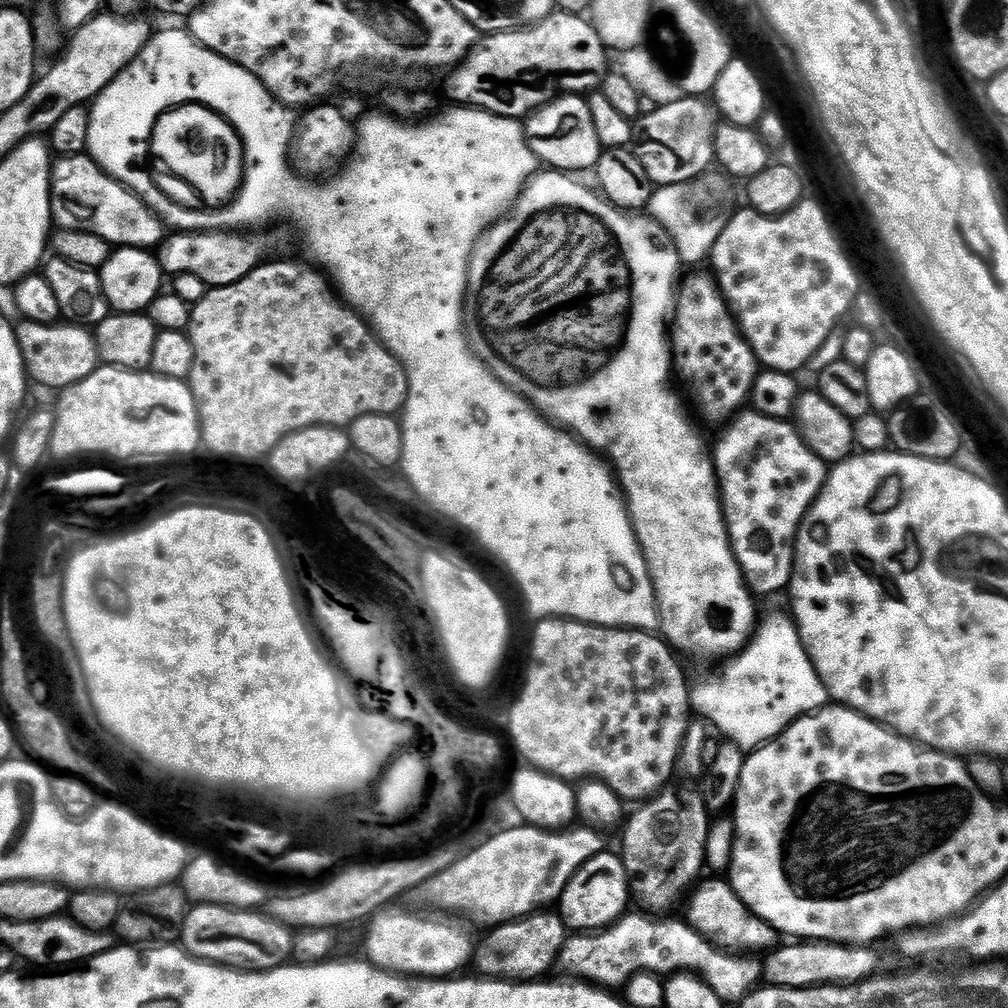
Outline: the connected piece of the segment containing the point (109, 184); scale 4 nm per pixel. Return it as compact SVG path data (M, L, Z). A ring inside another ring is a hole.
M87 154L62 156L52 166L52 219L63 231L98 234L107 244L152 250L165 239L166 228L140 198L100 169Z

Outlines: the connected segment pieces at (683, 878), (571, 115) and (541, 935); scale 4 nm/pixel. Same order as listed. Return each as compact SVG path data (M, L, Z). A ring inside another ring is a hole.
M684 786L681 792L665 790L641 803L622 828L622 859L628 871L630 896L635 907L637 904L641 913L652 918L671 917L675 913L672 911L685 903L690 889L701 879L700 871L706 868L710 813L699 791L688 788Z
M564 94L543 108L536 109L526 120L526 137L532 153L541 165L565 174L580 174L595 169L600 161L600 139L594 130L594 118L590 118L590 106L580 94Z
M537 910L523 920L512 920L509 924L497 924L481 944L474 948L474 965L481 977L509 982L536 982L557 963L560 951L570 932L559 915L548 910Z

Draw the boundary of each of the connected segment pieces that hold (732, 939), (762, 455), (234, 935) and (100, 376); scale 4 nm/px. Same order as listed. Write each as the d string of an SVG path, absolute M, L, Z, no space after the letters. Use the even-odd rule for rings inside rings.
M705 879L703 883L691 893L690 899L686 904L686 909L688 908L686 923L688 923L699 936L704 936L709 944L715 945L716 948L728 954L767 953L769 949L773 947L772 936L774 937L774 930L772 927L762 918L754 915L754 913L740 901L738 894L732 889L731 883L729 883L727 879L714 879L718 880L706 881L707 879Z
M744 410L724 430L724 437L716 444L716 452L714 448L714 463L720 503L724 509L724 522L728 526L728 538L732 545L732 552L743 571L744 583L757 597L768 596L771 592L780 592L783 588L785 591L792 583L792 561L796 554L796 536L800 533L800 524L804 521L804 515L811 510L812 504L819 496L820 491L824 489L824 481L828 478L829 469L824 461L818 458L818 454L814 454L808 449L808 443L800 437L799 431L788 420L775 420L769 416L763 416L761 412L755 410Z
M196 904L193 912L184 920L184 929L179 929L178 940L189 956L197 960L219 964L226 968L235 968L241 972L271 972L279 968L291 957L294 932L291 927L279 924L276 920L267 920L256 910L233 910L213 904Z
M97 367L82 382L72 384L59 393L60 401L54 407L54 434L51 455L72 460L75 456L117 456L122 462L130 462L133 453L187 451L196 441L200 420L192 391L183 380L171 380L157 376L151 370L127 372L124 368Z

